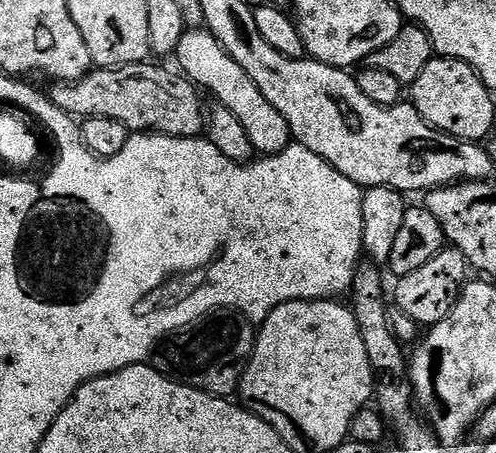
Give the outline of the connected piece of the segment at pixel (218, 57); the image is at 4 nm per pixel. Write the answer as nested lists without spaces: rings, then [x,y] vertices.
[[[203,27],[185,31],[182,42],[176,47],[174,60],[180,63],[177,64],[179,71],[197,88],[205,93],[213,92],[215,99],[222,106],[226,106],[226,110],[230,110],[230,114],[234,114],[238,122],[242,122],[242,126],[246,126],[246,132],[250,134],[250,140],[257,153],[276,156],[293,143],[292,131],[286,118],[282,118],[282,114],[278,114],[278,110],[274,110],[274,106],[266,102],[262,90],[258,90],[250,74],[246,74],[246,70],[242,70],[242,66],[238,66],[234,58],[230,58],[230,54],[211,31]]]

